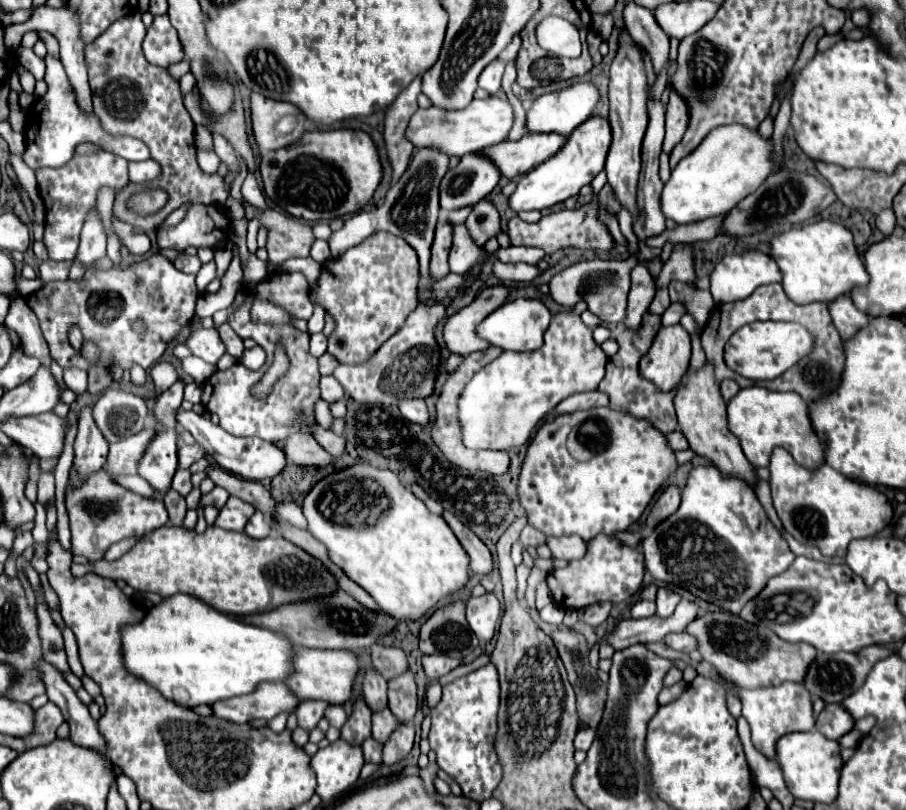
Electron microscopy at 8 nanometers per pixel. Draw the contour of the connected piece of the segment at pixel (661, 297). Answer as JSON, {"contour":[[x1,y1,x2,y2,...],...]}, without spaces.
{"contour":[[660,287,660,289,656,291,656,297,654,297,650,309,652,309,652,313,660,313,660,315,662,315,662,313,668,309,668,305,670,305,668,289,666,289,666,287]]}

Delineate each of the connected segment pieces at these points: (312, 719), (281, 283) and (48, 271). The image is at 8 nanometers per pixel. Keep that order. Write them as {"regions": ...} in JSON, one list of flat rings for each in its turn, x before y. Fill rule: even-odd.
{"regions":[[[306,699,296,705,296,715,298,715,298,725,302,729,314,729,318,721,322,719,328,703,320,699]],[[274,273,260,283,260,295,288,311,292,317,310,319,312,303,308,299,310,283,304,273]],[[44,261,42,265,40,265,40,279,44,281,44,283,50,283,50,281,64,281,64,279,68,279,68,271,70,271,70,267,72,267,72,261,60,261,60,263,56,263,56,261]]]}

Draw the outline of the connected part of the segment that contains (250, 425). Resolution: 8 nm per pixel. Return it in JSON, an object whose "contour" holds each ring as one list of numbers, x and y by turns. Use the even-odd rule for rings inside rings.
{"contour":[[250,299,228,319,232,329,242,339,254,339,268,355,264,367,257,371,251,371,241,363,234,364,225,371,217,370,206,383,204,383,204,397,202,405,220,417,220,427,236,437,260,437,270,443,282,443,294,433,312,433,308,429,310,419,314,419,314,403,320,399,320,371,318,371,318,359,310,355,308,351,308,333,302,333,294,329,292,325,260,325,252,323,250,319],[278,339,284,341,286,353,290,357,290,369,288,373,276,383,272,395,268,399,254,399,250,395,250,387,254,381,258,381,264,375,264,371,272,365,272,355,276,349]]}

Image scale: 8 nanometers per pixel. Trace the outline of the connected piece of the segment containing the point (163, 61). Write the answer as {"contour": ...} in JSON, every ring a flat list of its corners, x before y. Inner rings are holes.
{"contour":[[156,15,154,23,148,27,144,39,144,55,152,65,164,69,184,59,182,43,176,35,176,29,170,25,168,15]]}

